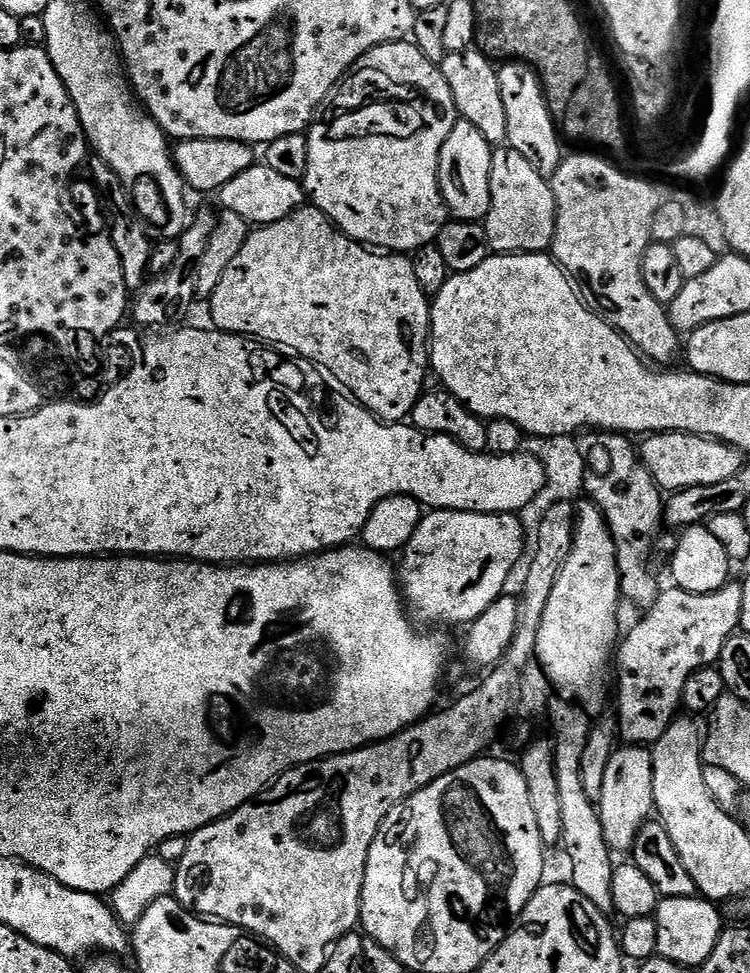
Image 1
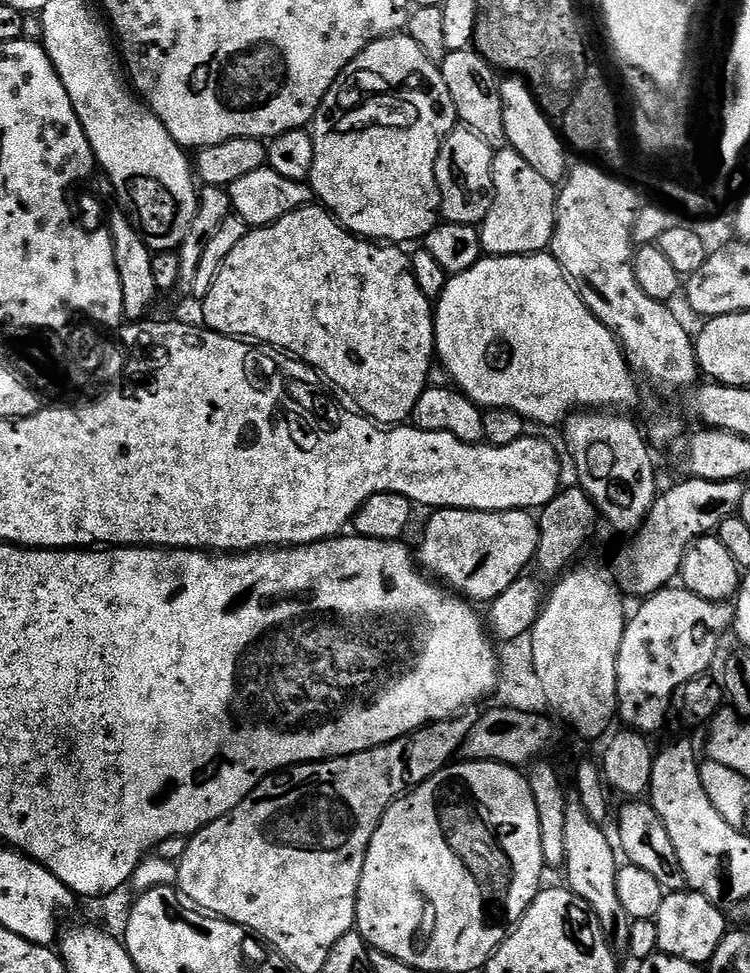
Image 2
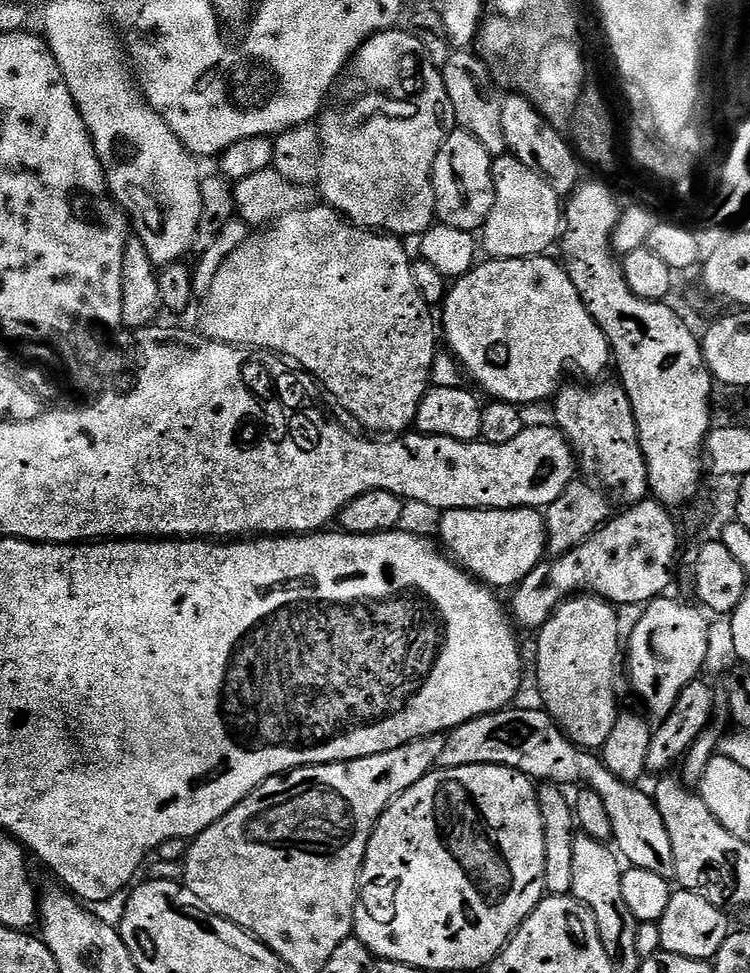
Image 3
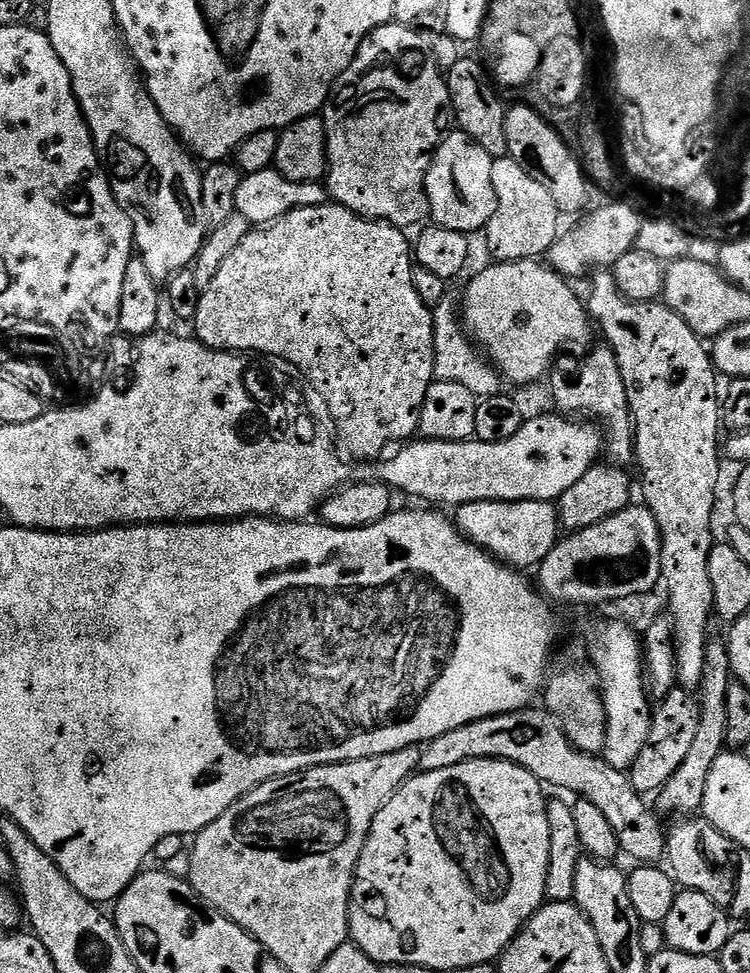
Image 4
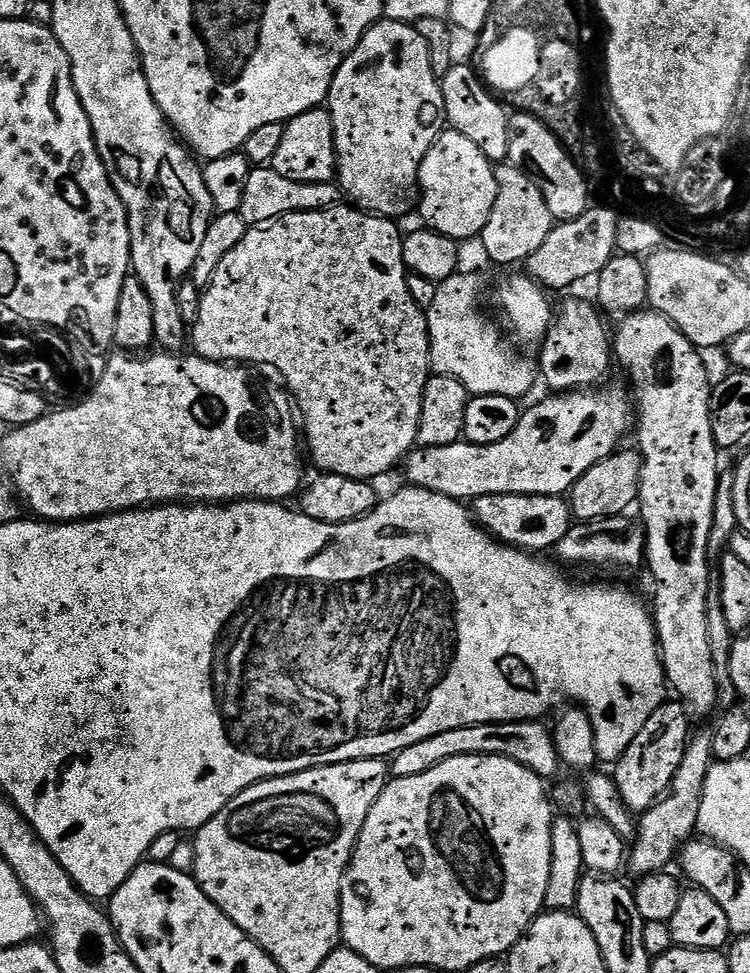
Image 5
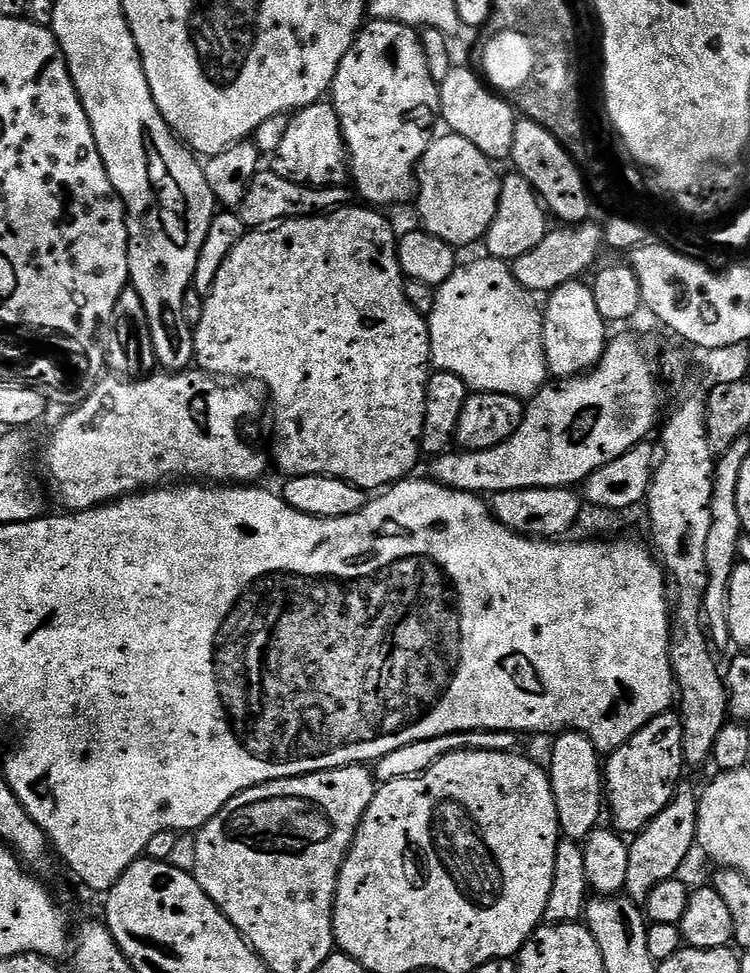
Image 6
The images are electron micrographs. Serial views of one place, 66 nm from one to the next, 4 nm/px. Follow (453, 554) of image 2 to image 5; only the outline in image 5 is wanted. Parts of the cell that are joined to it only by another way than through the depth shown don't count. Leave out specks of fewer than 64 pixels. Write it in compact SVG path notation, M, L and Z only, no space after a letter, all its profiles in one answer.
M498 494L479 496L474 501L476 523L491 532L501 544L522 548L533 554L555 549L574 523L570 504L564 496L527 496L526 494Z

